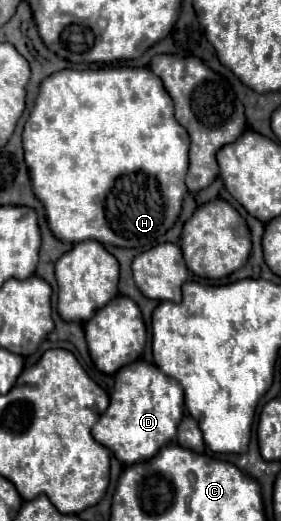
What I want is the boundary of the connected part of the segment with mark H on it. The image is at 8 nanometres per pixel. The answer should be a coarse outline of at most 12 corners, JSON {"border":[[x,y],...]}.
{"border":[[149,68],[63,70],[23,130],[59,240],[159,244],[189,134]]}

